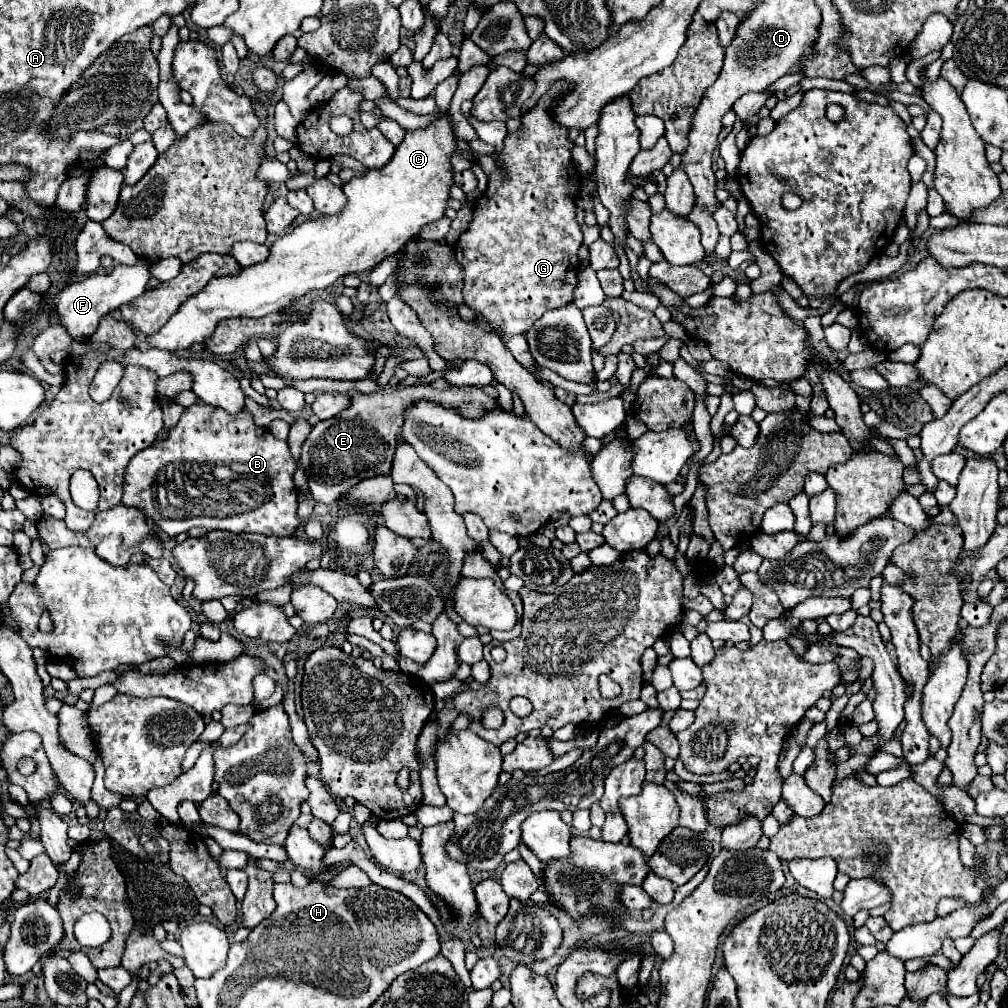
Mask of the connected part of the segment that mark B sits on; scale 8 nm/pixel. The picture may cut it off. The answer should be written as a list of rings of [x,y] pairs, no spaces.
[[[194,404],[194,406],[186,408],[180,422],[174,428],[170,428],[166,440],[138,452],[138,456],[134,456],[128,462],[126,472],[124,472],[124,498],[122,498],[122,504],[128,506],[128,508],[142,510],[146,514],[146,518],[150,518],[168,536],[176,536],[176,534],[186,532],[186,530],[190,530],[194,526],[204,528],[204,530],[230,530],[230,532],[236,532],[236,534],[238,532],[258,532],[258,534],[264,534],[264,536],[294,536],[296,530],[304,524],[296,514],[296,510],[298,510],[298,490],[296,490],[294,480],[292,480],[294,470],[296,470],[296,462],[294,462],[294,458],[290,454],[288,444],[282,442],[282,440],[276,440],[268,428],[258,428],[250,420],[250,412],[240,410],[238,414],[228,414],[226,410],[214,408],[210,404]]]

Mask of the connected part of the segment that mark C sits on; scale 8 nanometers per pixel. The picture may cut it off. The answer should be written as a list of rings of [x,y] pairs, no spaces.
[[[440,116],[428,128],[408,130],[384,168],[368,170],[344,184],[348,204],[342,212],[298,224],[270,246],[266,260],[242,266],[238,274],[212,278],[170,316],[160,332],[148,336],[148,342],[170,352],[188,350],[194,344],[206,344],[222,320],[236,316],[262,318],[290,306],[304,294],[332,286],[346,274],[372,270],[384,258],[396,254],[424,224],[444,216],[452,184],[450,158],[458,150],[470,148],[468,142],[454,138],[448,116]]]

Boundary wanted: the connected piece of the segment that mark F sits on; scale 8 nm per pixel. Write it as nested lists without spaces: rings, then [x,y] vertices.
[[[142,258],[130,266],[118,264],[118,266],[114,266],[114,270],[110,274],[94,274],[80,282],[68,284],[58,294],[52,294],[52,296],[48,294],[48,306],[50,306],[50,310],[58,312],[62,326],[68,330],[72,340],[82,342],[82,340],[86,340],[86,336],[90,336],[90,332],[94,332],[94,328],[98,326],[98,320],[102,316],[106,316],[112,310],[118,310],[120,304],[138,298],[146,290],[148,280],[152,278],[150,270],[152,270],[152,262],[142,260]]]

